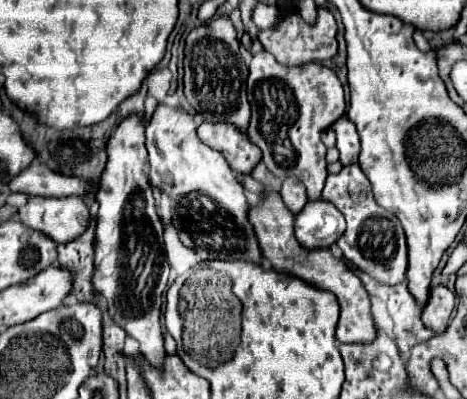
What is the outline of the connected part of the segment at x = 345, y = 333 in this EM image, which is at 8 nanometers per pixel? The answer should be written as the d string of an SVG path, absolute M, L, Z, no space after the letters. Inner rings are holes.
M264 190L262 202L258 206L250 206L250 210L248 210L248 222L252 224L252 228L256 232L260 252L272 264L272 268L276 268L278 272L288 272L292 276L298 276L316 288L330 290L338 298L338 304L342 310L342 320L336 326L338 342L344 342L344 344L372 342L376 338L374 320L372 320L372 312L370 312L368 292L364 290L360 278L346 266L344 260L334 258L328 248L306 250L304 246L300 246L300 242L294 236L292 220L294 220L294 214L284 206L280 194L272 192L272 190Z

